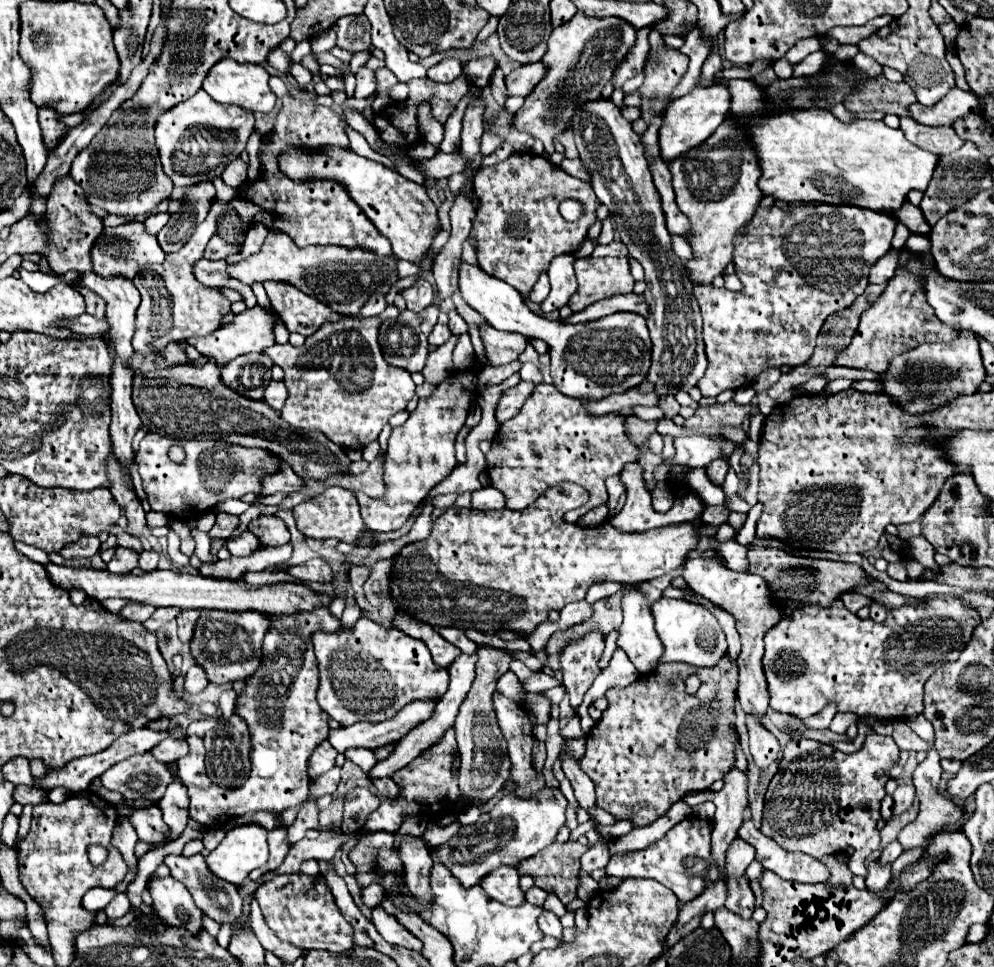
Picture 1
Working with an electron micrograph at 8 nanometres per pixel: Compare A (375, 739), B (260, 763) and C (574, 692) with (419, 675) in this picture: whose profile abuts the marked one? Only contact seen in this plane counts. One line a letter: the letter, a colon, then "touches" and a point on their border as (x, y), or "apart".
A: touches (393, 715)
B: touches (317, 667)
C: apart

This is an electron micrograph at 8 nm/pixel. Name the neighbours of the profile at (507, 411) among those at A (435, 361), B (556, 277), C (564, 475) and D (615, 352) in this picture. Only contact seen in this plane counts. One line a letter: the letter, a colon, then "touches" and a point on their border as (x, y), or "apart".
A: apart
B: apart
C: touches (521, 407)
D: apart

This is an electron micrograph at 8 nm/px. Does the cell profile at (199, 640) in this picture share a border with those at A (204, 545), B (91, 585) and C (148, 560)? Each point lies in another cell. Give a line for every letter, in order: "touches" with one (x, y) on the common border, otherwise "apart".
A: apart
B: touches (236, 611)
C: apart

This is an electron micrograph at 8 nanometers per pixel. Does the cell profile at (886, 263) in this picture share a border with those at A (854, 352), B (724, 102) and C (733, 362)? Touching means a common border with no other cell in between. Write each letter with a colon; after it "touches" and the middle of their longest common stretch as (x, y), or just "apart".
A: touches (892, 276)
B: apart
C: touches (874, 263)

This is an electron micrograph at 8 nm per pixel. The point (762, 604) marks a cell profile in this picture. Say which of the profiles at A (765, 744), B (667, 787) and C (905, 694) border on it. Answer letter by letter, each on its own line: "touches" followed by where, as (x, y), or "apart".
A: touches (753, 715)
B: touches (737, 680)
C: touches (762, 660)

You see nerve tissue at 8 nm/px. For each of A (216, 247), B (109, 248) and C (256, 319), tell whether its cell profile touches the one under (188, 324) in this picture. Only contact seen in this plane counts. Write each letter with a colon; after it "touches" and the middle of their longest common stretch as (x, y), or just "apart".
A: touches (206, 245)
B: touches (149, 262)
C: touches (202, 335)

